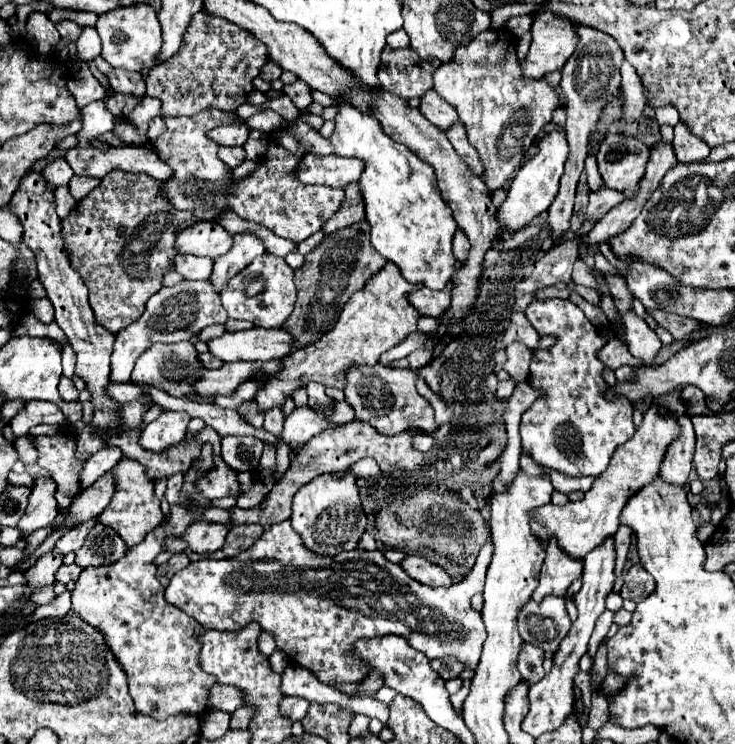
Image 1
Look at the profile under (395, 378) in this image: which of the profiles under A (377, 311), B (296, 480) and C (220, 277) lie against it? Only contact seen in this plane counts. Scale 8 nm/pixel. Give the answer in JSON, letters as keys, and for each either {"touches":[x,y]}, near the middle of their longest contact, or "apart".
{"A":{"touches":[356,365]},"B":{"touches":[384,433]},"C":"apart"}

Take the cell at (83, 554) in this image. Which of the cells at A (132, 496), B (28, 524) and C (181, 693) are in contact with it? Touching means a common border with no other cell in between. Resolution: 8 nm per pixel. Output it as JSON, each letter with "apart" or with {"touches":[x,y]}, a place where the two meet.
{"A":{"touches":[116,532]},"B":"apart","C":{"touches":[107,564]}}

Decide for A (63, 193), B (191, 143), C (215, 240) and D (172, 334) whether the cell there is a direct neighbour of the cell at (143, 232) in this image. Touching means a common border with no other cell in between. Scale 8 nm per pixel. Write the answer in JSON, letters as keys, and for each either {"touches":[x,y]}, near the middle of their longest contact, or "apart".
{"A":{"touches":[70,211]},"B":{"touches":[173,206]},"C":{"touches":[176,236]},"D":{"touches":[140,315]}}

